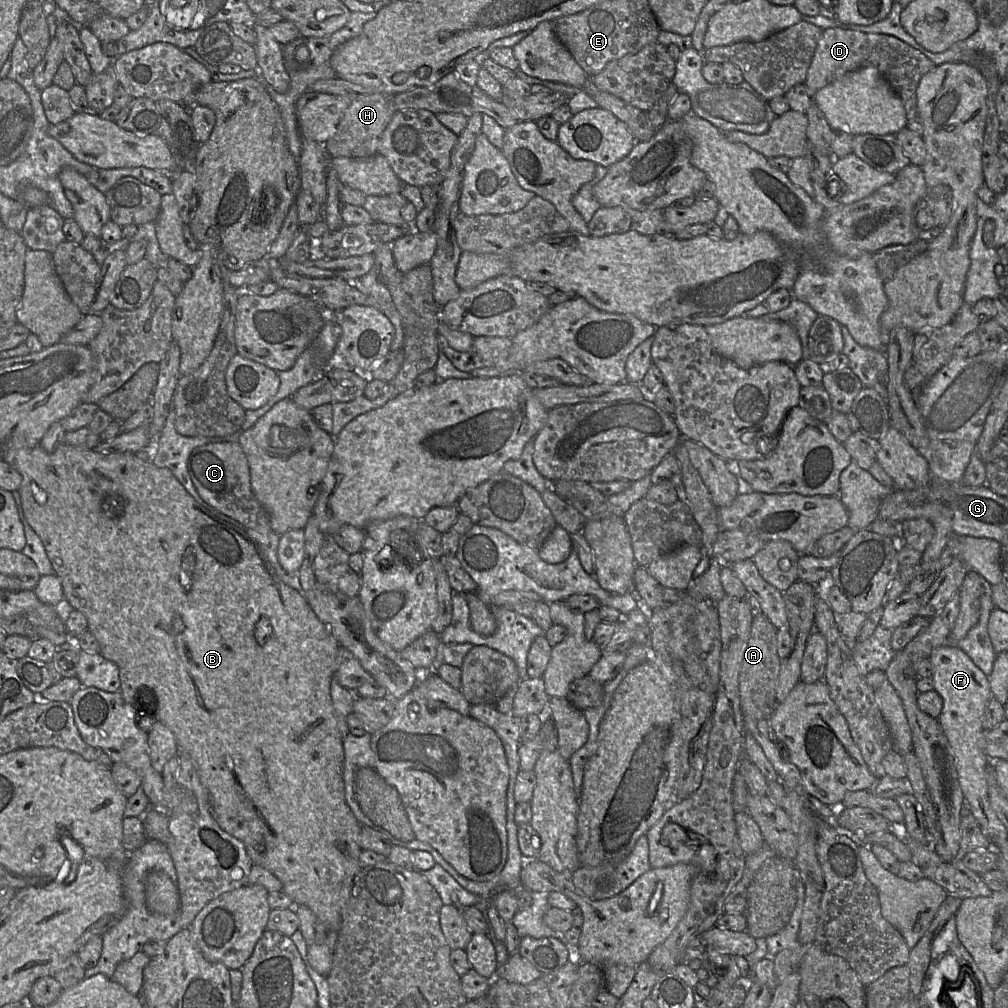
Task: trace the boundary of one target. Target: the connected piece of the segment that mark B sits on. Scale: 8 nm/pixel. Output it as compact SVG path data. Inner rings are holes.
M12 433L1 446L2 460L17 470L22 476L22 482L18 490L18 507L20 510L21 519L25 519L29 526L41 538L45 547L47 556L55 570L56 575L59 577L64 598L72 605L72 607L85 615L88 621L88 630L95 636L101 647L101 654L108 660L116 663L120 670L120 693L126 702L130 703L138 711L147 711L153 715L156 720L165 724L175 735L176 742L179 750L187 753L200 776L203 787L209 794L209 801L211 804L211 812L220 827L239 839L245 846L247 854L255 865L259 865L271 873L273 873L282 884L282 891L284 891L294 905L303 905L310 908L313 913L318 917L319 921L329 931L338 931L341 924L341 915L343 909L351 895L353 887L353 879L358 871L361 869L359 864L359 855L361 847L358 844L358 835L361 830L361 825L354 817L352 811L345 801L344 781L343 781L343 762L344 762L344 748L341 734L337 726L337 720L334 716L333 702L331 697L331 680L335 676L336 670L336 655L339 648L337 639L331 634L328 627L319 620L315 612L308 604L303 592L299 592L294 588L287 586L273 571L270 564L264 558L258 545L245 534L243 530L234 525L228 524L222 520L218 520L218 516L214 516L207 512L202 505L197 503L195 499L186 491L183 485L173 475L168 468L156 467L150 462L144 462L138 459L134 453L113 453L113 454L100 454L94 450L84 449L76 446L71 446L66 443L61 444L54 452L46 452L40 445L28 447L22 434ZM140 690L151 690L142 693L141 702L137 703L137 696Z

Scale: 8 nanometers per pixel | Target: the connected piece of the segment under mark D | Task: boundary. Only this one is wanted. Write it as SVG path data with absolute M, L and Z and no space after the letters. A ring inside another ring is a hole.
M839 27L823 30L807 71L804 85L813 98L818 90L832 81L867 66L877 68L900 97L908 120L919 117L917 87L921 78L935 69L936 65L920 51L891 35L864 33Z

